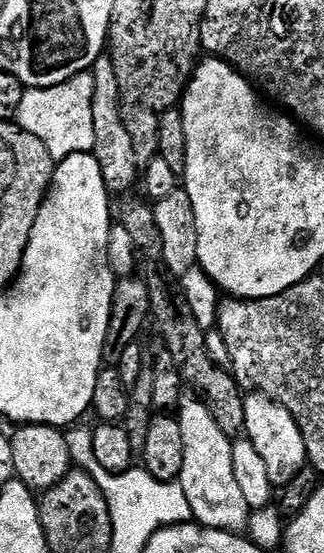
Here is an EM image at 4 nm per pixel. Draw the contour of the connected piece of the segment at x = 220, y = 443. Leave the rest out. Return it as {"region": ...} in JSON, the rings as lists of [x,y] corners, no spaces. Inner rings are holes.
{"region":[[[189,395],[182,400],[179,420],[183,431],[183,471],[179,483],[183,487],[183,495],[187,495],[187,503],[191,503],[193,521],[207,529],[223,529],[226,533],[240,534],[248,526],[251,510],[235,479],[235,463],[231,463],[233,441],[226,433],[219,431],[219,423],[215,423],[211,411],[207,411],[207,407],[196,396]]]}

